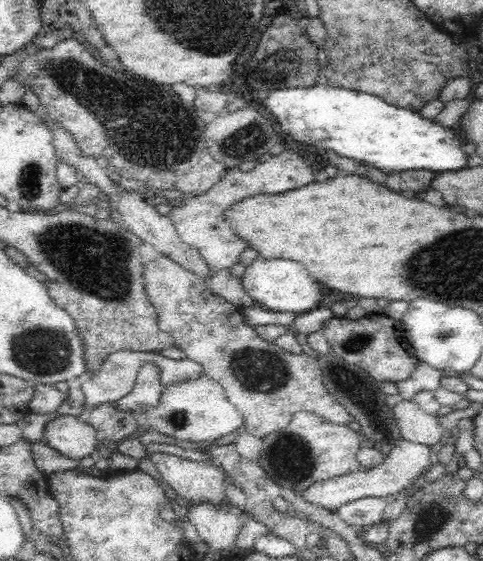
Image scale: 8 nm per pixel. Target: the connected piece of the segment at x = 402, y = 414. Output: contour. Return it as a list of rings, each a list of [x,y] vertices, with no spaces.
[[[402,400],[392,408],[392,415],[398,427],[400,438],[418,444],[424,444],[435,450],[442,444],[443,427],[439,423],[439,417],[426,414],[413,400]]]

